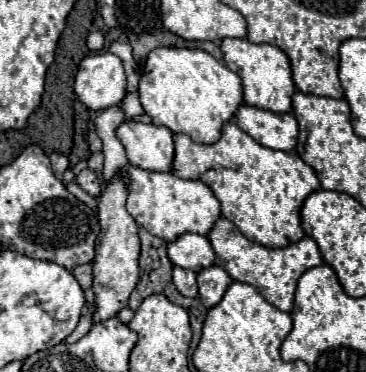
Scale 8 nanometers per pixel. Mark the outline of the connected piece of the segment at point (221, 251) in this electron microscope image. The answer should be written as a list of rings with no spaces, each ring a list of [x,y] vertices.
[[[220,217],[214,223],[214,227],[208,233],[208,239],[210,239],[212,249],[216,253],[216,263],[220,267],[224,267],[234,281],[252,285],[270,305],[274,305],[274,307],[278,307],[280,311],[286,311],[286,313],[292,311],[294,291],[296,291],[296,283],[298,283],[300,275],[304,271],[324,263],[322,257],[320,257],[320,249],[316,245],[316,241],[312,241],[310,237],[302,237],[298,243],[292,243],[288,247],[270,249],[270,247],[264,247],[260,243],[254,243],[254,241],[246,239],[238,231],[238,227],[224,217]]]

